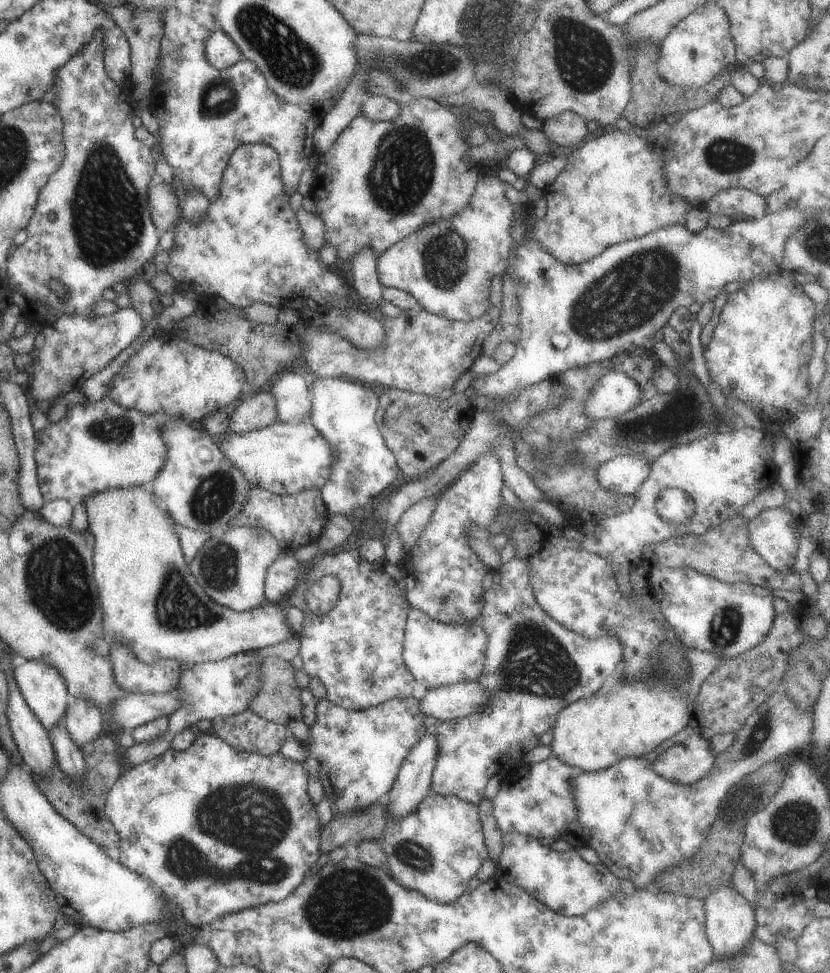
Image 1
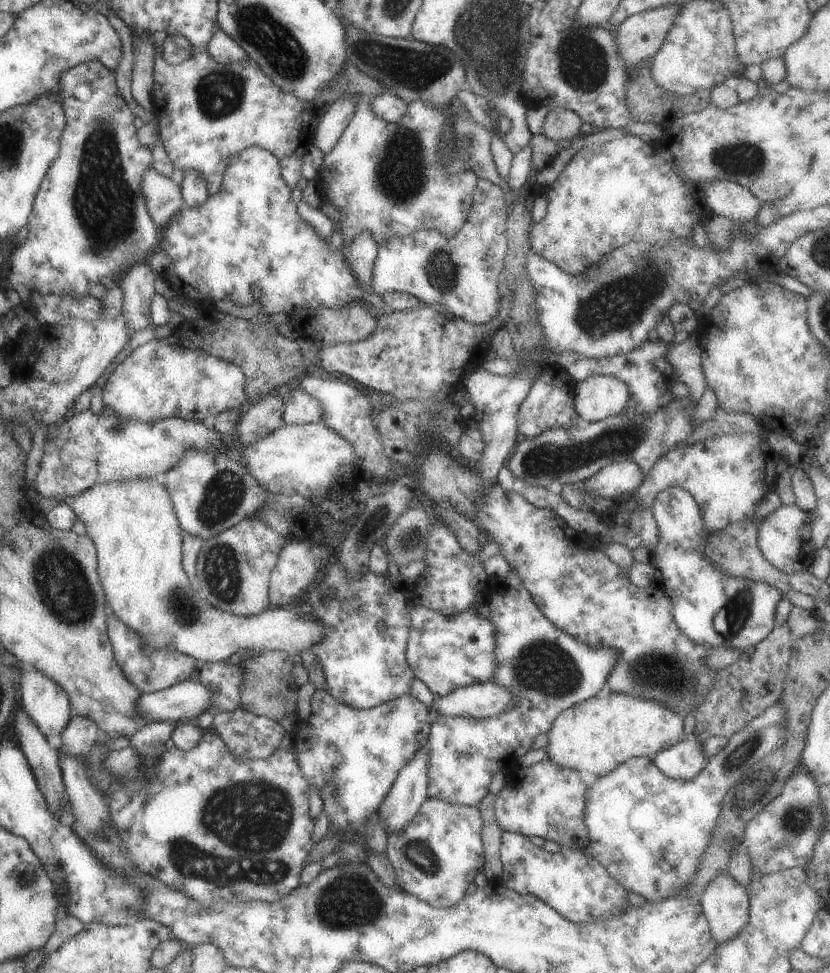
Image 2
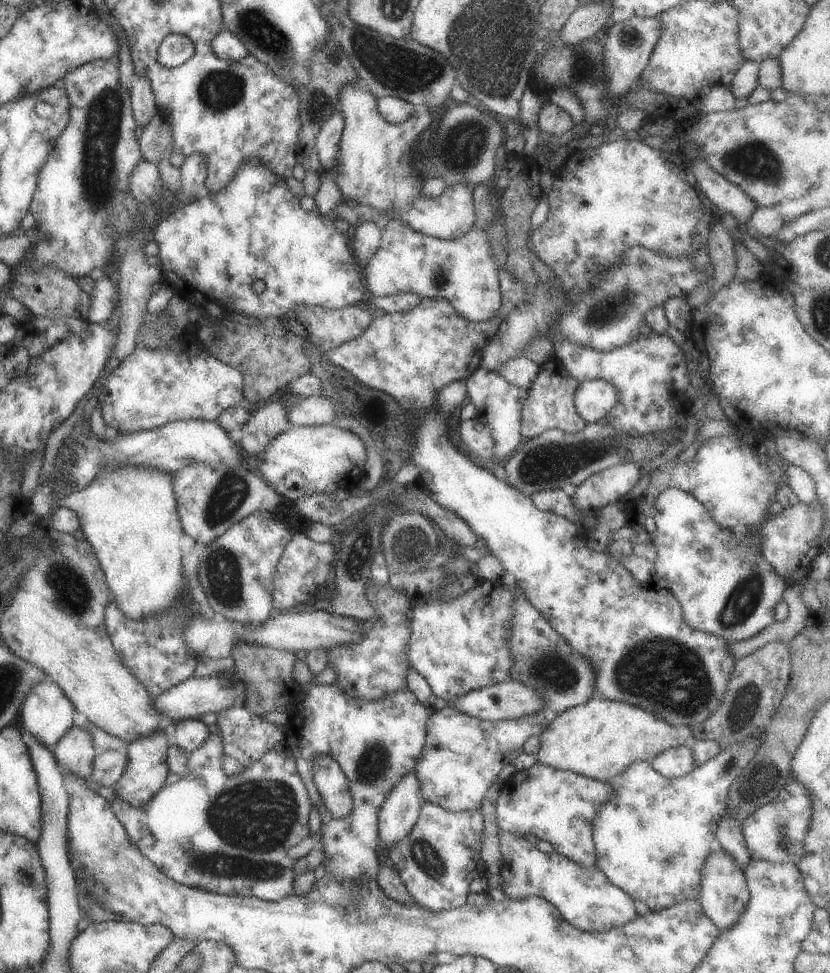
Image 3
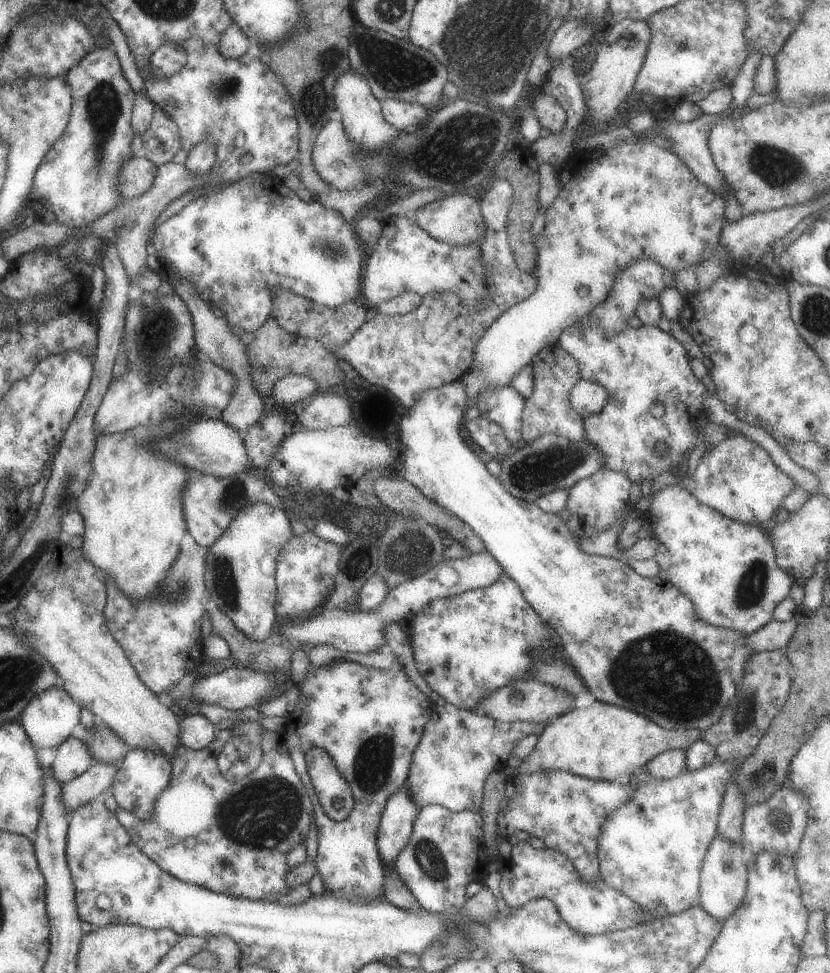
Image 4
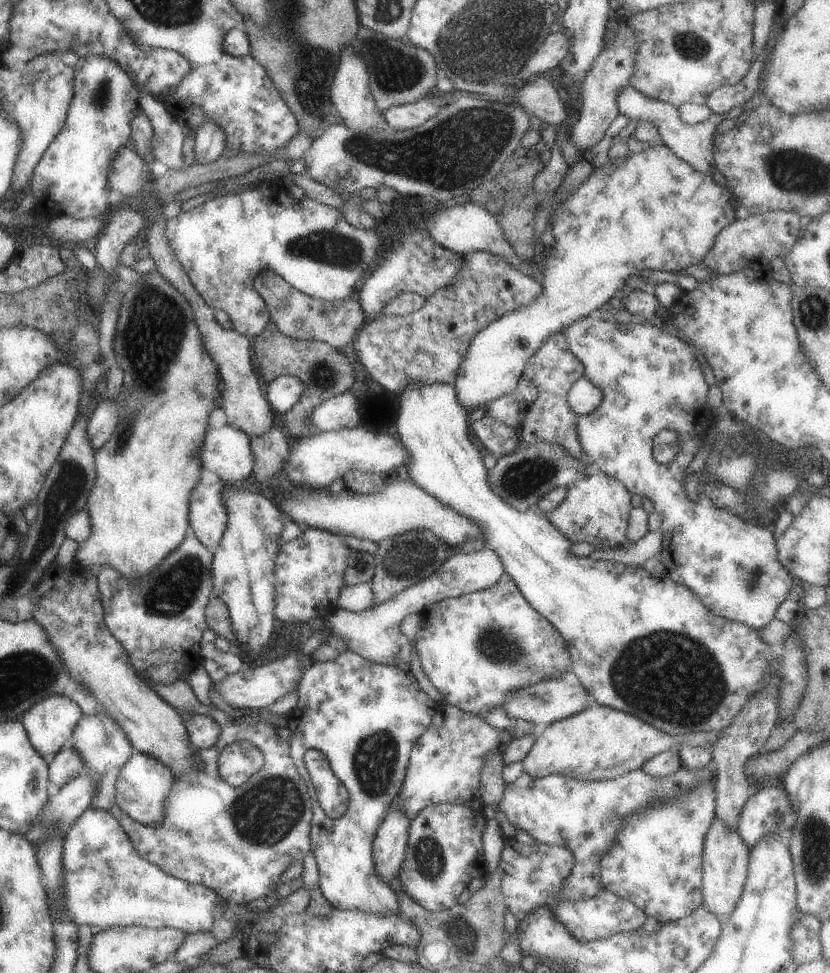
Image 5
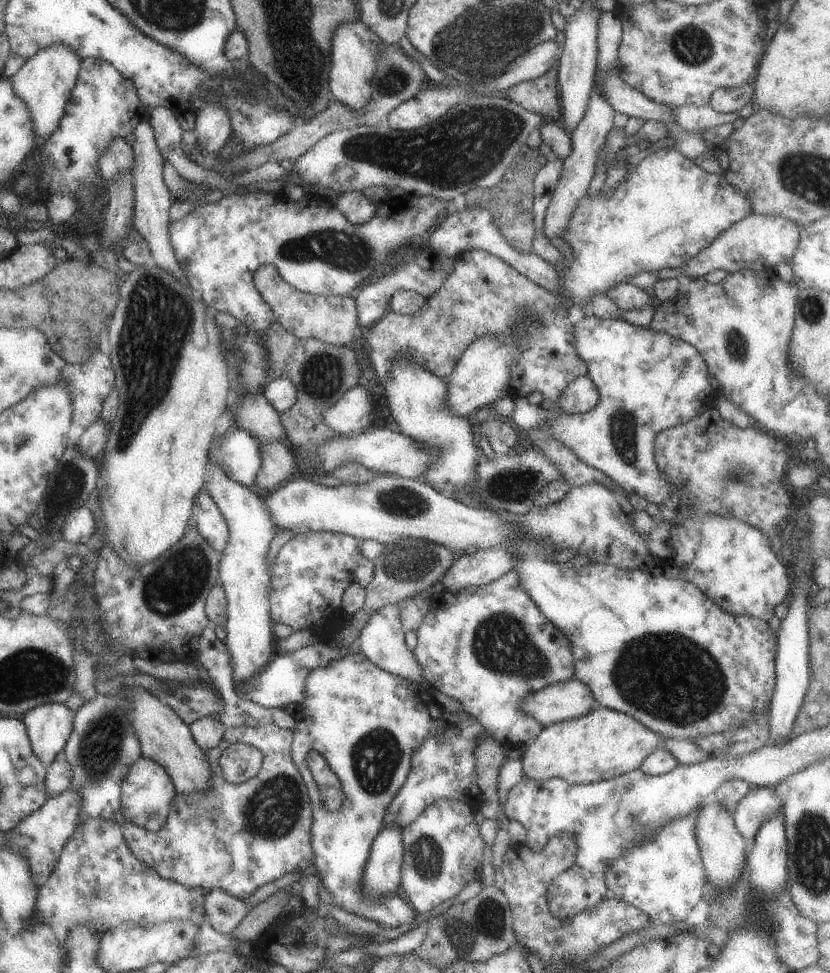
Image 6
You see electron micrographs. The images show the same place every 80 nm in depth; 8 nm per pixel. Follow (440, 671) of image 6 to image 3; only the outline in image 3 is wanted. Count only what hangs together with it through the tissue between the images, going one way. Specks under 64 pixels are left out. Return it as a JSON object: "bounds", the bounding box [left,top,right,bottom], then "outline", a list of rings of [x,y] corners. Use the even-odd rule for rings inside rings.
{"bounds":[406,581,515,703],"outline":[[[512,581],[481,582],[454,599],[415,598],[409,608],[406,642],[409,666],[427,682],[433,696],[449,703],[467,691],[510,679],[508,620],[515,591]]]}

